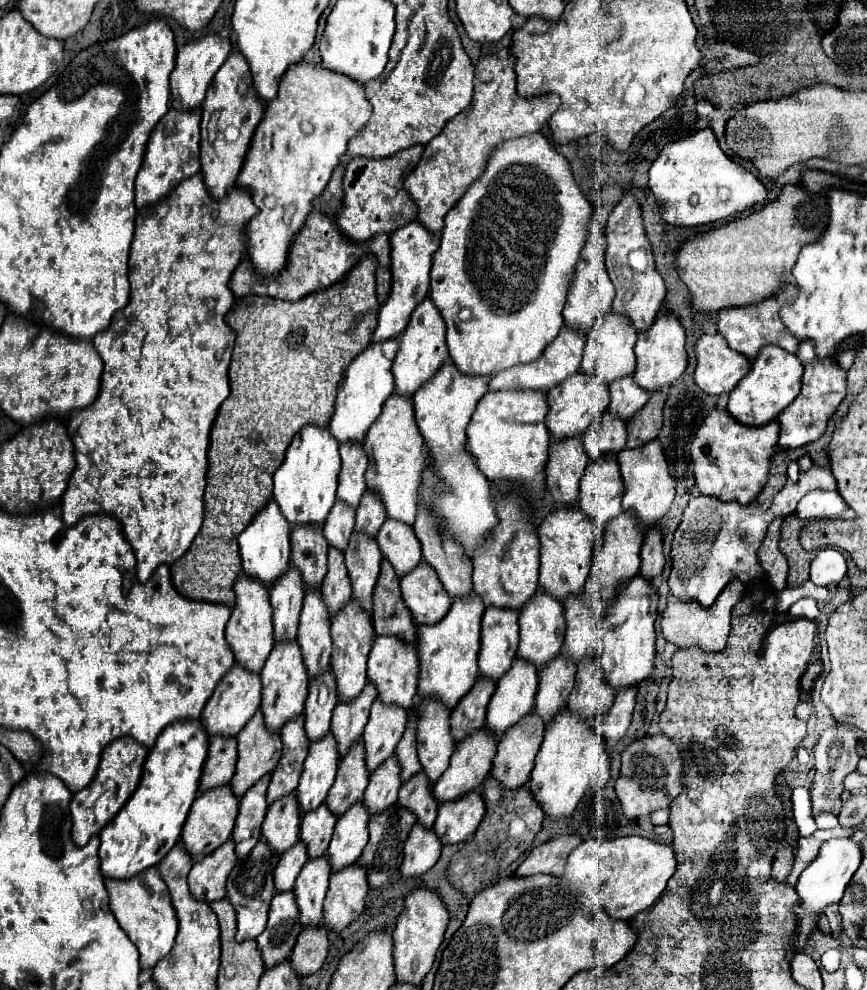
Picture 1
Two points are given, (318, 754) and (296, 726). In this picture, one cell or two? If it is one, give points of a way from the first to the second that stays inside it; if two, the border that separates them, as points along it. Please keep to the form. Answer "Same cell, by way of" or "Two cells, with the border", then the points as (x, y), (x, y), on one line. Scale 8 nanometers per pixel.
Two cells, with the border (294, 794), (296, 788), (299, 786), (300, 776), (304, 769), (304, 762), (309, 752), (310, 743)

